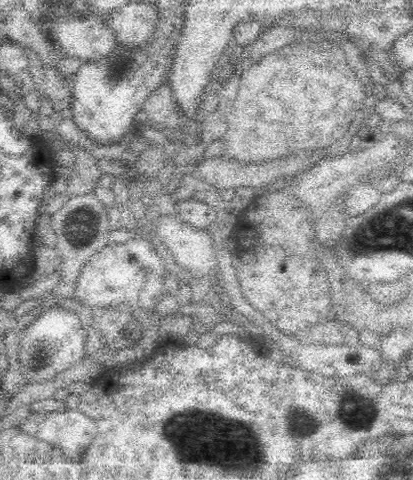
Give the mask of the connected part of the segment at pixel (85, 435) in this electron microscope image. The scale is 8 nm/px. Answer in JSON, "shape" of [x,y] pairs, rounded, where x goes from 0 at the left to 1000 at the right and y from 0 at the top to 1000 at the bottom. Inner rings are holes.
{"shape":[[[109,856],[109,858],[75,858],[63,875],[63,890],[58,900],[77,908],[90,908],[121,925],[145,929],[155,938],[160,954],[189,954],[189,942],[203,942],[203,925],[218,925],[218,917],[232,904],[232,888],[228,888],[228,873],[218,867],[208,871],[203,860],[194,856]]]}

